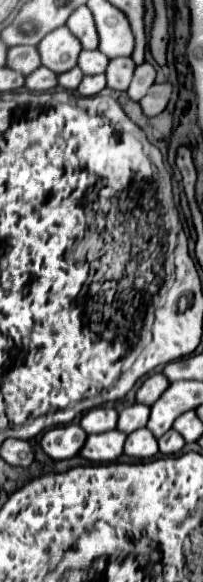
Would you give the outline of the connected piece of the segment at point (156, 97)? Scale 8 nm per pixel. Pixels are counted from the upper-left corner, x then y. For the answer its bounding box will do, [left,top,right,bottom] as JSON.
[139,83,173,117]

